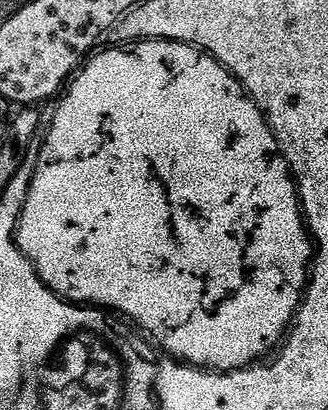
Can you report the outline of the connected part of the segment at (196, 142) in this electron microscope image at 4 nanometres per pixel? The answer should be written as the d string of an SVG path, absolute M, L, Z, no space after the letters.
M161 40L114 49L118 50L95 53L73 75L57 103L59 106L54 110L54 119L51 122L49 119L32 184L18 218L18 247L34 265L38 279L45 286L52 285L54 289L72 298L88 298L119 306L122 314L132 314L145 323L155 343L179 363L215 372L245 370L265 359L265 354L270 349L273 351L287 337L312 274L312 239L304 221L290 168L282 157L278 141L266 123L262 109L247 94L241 82L211 54L183 42Z

